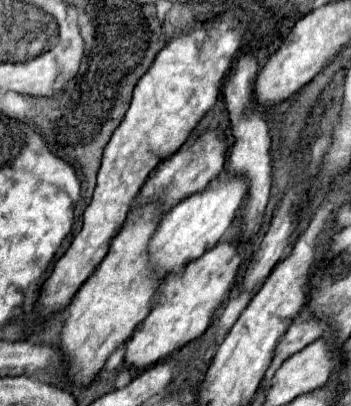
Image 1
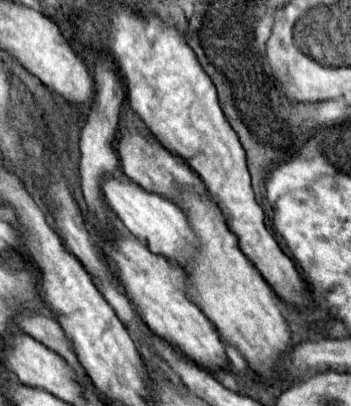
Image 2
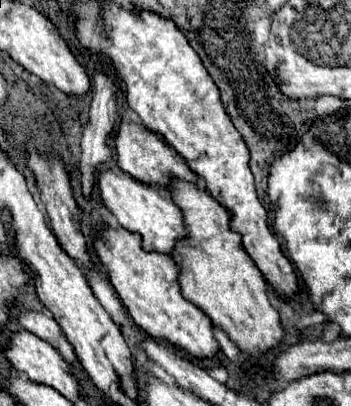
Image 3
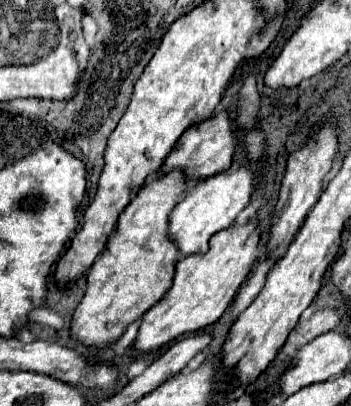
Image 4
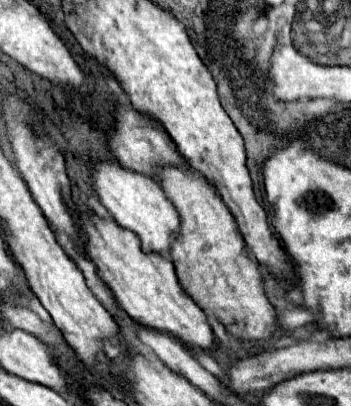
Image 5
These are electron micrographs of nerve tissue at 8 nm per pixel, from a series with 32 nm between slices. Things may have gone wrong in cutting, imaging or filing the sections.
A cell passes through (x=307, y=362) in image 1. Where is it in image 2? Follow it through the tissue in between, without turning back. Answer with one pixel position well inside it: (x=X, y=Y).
(x=37, y=367)

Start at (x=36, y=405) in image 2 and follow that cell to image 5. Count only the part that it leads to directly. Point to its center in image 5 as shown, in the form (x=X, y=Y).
(x=43, y=405)

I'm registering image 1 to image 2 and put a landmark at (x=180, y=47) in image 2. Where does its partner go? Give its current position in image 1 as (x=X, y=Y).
(x=169, y=49)

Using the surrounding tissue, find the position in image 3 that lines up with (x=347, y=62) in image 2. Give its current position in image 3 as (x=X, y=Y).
(x=345, y=62)

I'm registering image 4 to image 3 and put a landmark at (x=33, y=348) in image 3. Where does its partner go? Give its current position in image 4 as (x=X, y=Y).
(x=321, y=351)

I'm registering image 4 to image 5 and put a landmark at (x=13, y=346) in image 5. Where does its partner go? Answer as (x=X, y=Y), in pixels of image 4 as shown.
(x=337, y=346)

